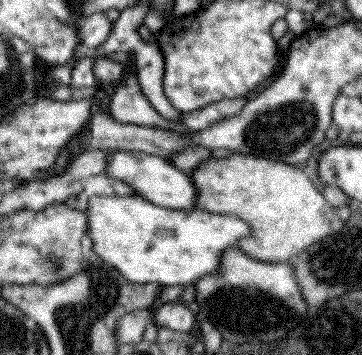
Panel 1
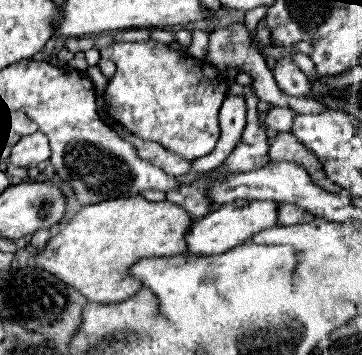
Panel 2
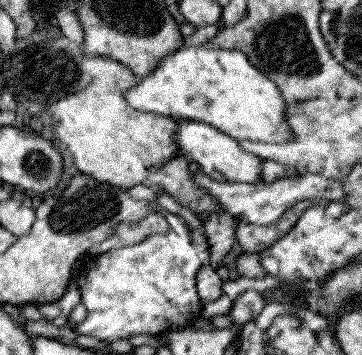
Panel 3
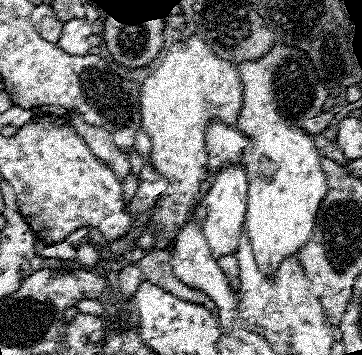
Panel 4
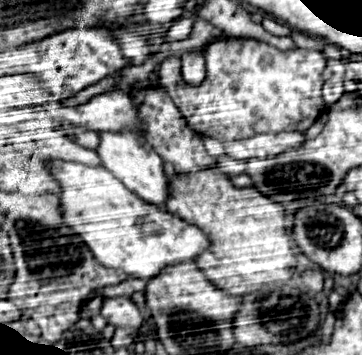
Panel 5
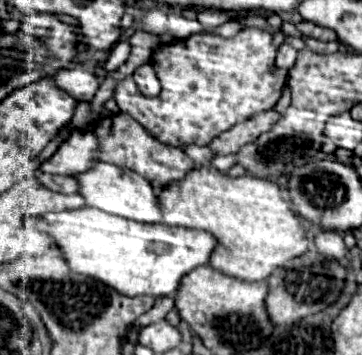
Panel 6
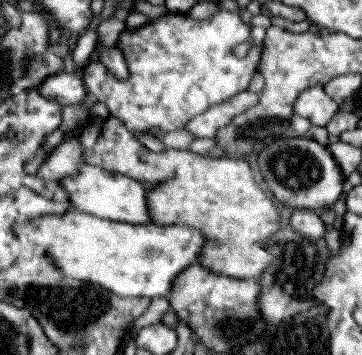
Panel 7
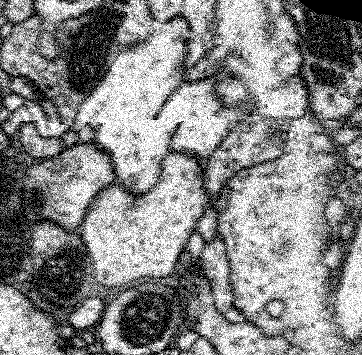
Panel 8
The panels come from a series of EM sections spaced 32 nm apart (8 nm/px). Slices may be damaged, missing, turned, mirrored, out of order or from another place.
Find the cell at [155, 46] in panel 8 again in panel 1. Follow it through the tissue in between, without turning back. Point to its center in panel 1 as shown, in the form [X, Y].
[148, 245]

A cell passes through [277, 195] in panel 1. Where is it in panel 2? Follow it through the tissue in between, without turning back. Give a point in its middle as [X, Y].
[94, 253]

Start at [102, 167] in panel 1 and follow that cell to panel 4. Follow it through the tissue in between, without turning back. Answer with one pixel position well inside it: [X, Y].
[231, 265]

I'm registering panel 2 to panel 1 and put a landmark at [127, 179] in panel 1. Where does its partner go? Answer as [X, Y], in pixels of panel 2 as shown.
[250, 228]

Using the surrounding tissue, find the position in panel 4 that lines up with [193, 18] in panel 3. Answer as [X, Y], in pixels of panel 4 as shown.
[343, 133]

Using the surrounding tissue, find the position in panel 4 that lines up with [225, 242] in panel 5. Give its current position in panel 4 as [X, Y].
[201, 115]

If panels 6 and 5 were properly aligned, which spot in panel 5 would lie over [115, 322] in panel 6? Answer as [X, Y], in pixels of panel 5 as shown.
[82, 283]

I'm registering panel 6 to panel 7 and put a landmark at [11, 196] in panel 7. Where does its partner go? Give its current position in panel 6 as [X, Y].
[18, 188]

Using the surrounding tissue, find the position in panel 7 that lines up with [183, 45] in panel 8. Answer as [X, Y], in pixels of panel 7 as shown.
[33, 217]

